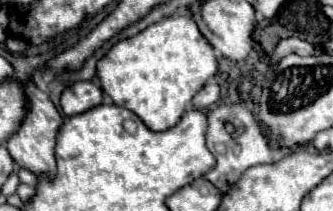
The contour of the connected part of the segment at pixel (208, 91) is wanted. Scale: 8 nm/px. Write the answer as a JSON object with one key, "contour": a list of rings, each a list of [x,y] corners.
{"contour":[[[208,80],[204,84],[204,88],[192,98],[192,106],[198,110],[206,110],[210,106],[214,106],[220,100],[220,88],[216,84],[216,80]]]}

